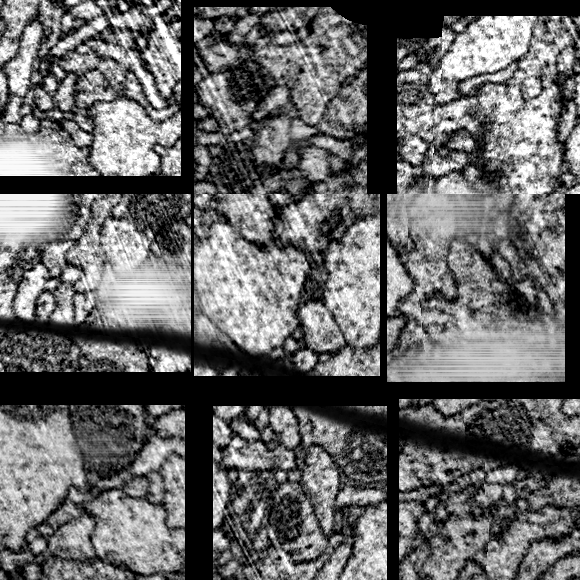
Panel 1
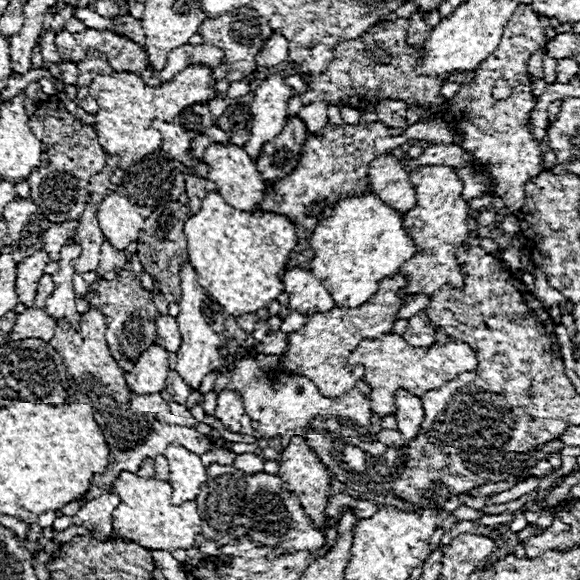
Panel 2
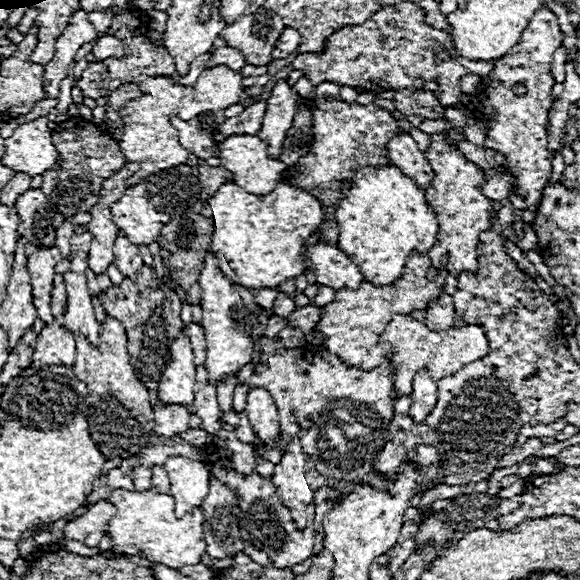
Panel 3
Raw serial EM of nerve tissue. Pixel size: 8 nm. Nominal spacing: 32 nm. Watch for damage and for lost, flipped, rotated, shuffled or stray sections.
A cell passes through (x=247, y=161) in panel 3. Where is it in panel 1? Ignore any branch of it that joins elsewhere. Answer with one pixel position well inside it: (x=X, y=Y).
(x=241, y=200)

